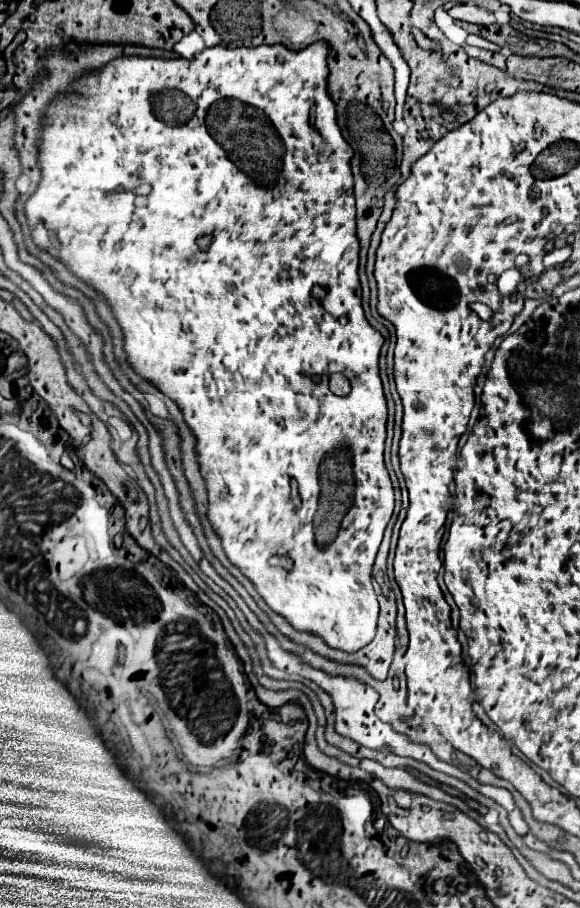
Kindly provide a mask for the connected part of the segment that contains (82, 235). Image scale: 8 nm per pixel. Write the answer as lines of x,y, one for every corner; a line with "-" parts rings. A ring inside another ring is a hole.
312,43
308,45
304,51
288,51
286,47
278,47
278,45
260,45
260,47
238,47
238,49
226,49
222,45
216,45
216,47
206,47
202,53
196,53
194,59
158,59
158,57
118,57
116,61
110,61
106,63
104,67
96,69
96,71
90,71
90,73
84,73
84,77
76,79
76,83
72,83
72,87
64,93
58,93
50,105
48,105
48,111
44,113
44,119
42,119
42,133
40,133
40,141
38,141
38,167
40,167
40,173
42,173
42,181
38,185
38,189
30,195
30,199
24,203
24,215
26,215
26,221
28,221
28,227
30,227
30,237
32,241
36,243
38,249
42,251
48,251
52,257
56,257
58,261
62,261
66,265
66,269
76,275
78,279
82,279
84,283
88,283
92,289
96,289
104,299
106,303
110,305
112,313
114,313
114,319
118,321
120,329
122,329
122,337
124,337
124,351
126,351
126,361
128,365
142,377
146,379
148,383
152,383
158,391
162,391
164,395
168,395
182,411
184,415
184,421
186,425
190,427
192,435
196,437
196,455
198,455
198,465
200,465
200,475
204,477
206,481
206,489
208,489
208,521
214,529
214,533
220,537
222,541
222,549
226,553
226,557
230,559
232,565
236,565
256,587
258,595
266,601
266,605
282,615
296,631
306,631
306,633
312,633
316,637
320,637
328,647
332,649
340,649
340,651
346,651
346,653
356,653
358,649
366,647
374,637
376,637
376,619
378,619
378,601
376,601
376,595
374,595
374,589
372,589
372,581
370,581
370,575
372,575
372,565
374,565
374,557
378,553
378,547
382,543
382,535
384,535
384,529
386,529
386,523
390,521
392,517
392,509
394,509
394,489
392,489
392,481
390,481
390,475
386,471
386,465
384,465
384,439
386,439
386,399
384,399
384,393
382,393
382,381
380,381
380,373
378,373
378,355
380,355
380,347
384,343
382,335
378,331
374,331
370,327
370,323
366,321
364,317
364,311
362,311
362,303
360,303
360,295
362,295
362,289
360,289
360,281
358,281
358,239
356,239
356,209
354,209
354,179
352,179
352,171
350,171
350,159
354,155
352,147
344,141
344,137
340,135
340,129
336,125
336,109
334,109
334,103
326,91
326,75
328,75
328,67
326,67
326,57
328,57
328,47
324,47
324,43
-
176,91
184,91
184,95
188,95
196,109
192,113
190,119
186,119
186,101
178,101
178,105
170,105
170,93
176,93
-
156,95
164,95
166,101
162,105
170,105
170,107
158,107
156,103
-
210,137
218,143
218,145
210,145
-
142,183
150,183
152,185
152,193
150,195
138,195
134,193
136,187
140,187
-
330,373
344,373
348,379
350,379
350,385
352,385
352,391
346,395
346,397
338,397
334,395
330,389
328,389
328,375
-
340,449
348,449
348,453
352,455
352,471
354,471
354,485
356,485
354,492
354,501
352,507
347,511
342,521
342,529
338,531
338,537
334,539
334,543
320,551
316,545
314,545
314,533
312,533
312,517
316,513
316,505
318,505
318,465
322,463
322,459
330,453
330,451
340,451
-
292,479
298,483
298,495
300,495
300,507
296,509
294,501
292,501
-
274,555
286,555
292,559
292,563
302,563
304,561
304,567
300,567
300,573
290,573
286,569
278,569
278,567
272,567
268,563
270,557

